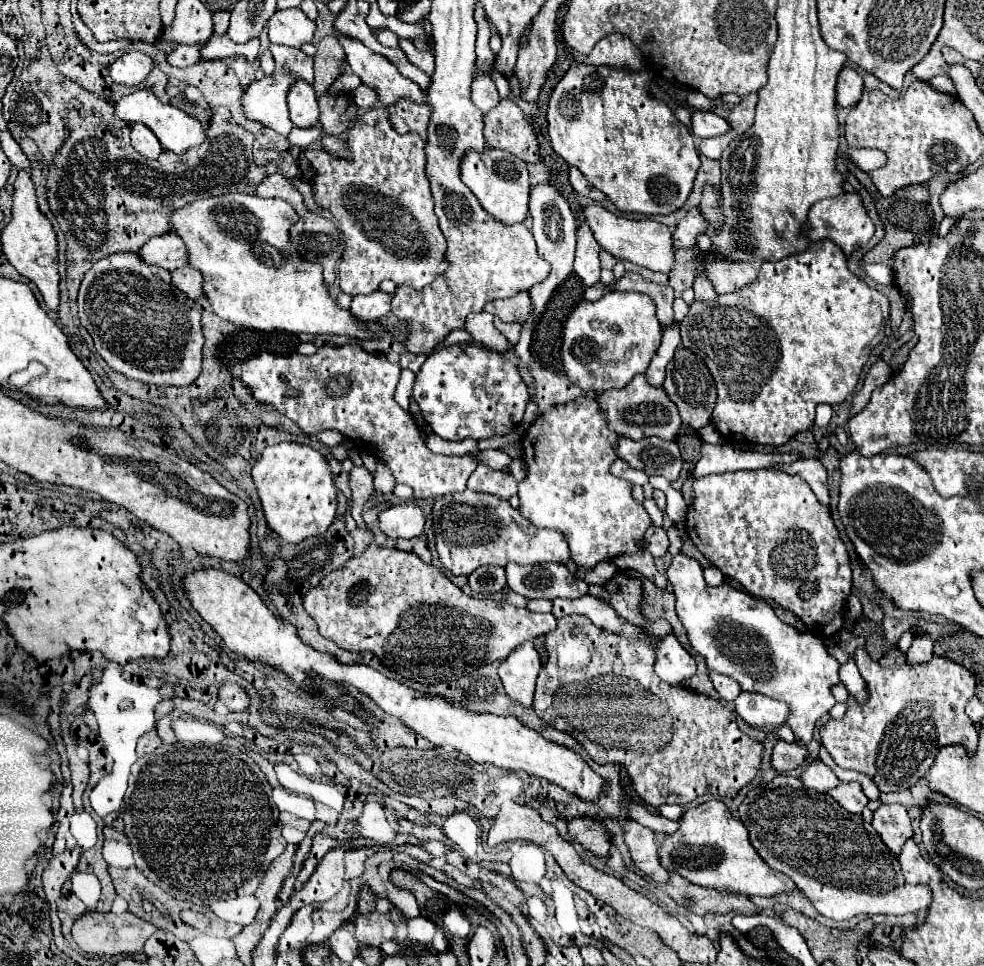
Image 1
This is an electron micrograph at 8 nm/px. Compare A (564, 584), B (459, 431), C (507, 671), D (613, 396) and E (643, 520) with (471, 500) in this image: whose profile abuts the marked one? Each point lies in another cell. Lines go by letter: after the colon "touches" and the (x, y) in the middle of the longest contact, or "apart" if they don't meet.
A: touches (533, 563)
B: apart
C: apart
D: apart
E: touches (547, 528)

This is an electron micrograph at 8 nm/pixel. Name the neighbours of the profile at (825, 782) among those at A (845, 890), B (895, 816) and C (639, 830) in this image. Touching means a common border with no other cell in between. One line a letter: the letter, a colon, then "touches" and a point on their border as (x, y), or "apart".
A: touches (810, 788)
B: apart
C: apart

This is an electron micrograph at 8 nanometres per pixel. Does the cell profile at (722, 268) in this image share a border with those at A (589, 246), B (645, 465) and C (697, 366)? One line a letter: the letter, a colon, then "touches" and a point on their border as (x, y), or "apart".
A: apart
B: apart
C: apart

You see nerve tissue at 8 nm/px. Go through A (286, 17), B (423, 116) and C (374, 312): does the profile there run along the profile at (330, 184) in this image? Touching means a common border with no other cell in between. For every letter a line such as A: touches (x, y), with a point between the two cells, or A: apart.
A: apart
B: touches (400, 132)
C: touches (365, 294)

